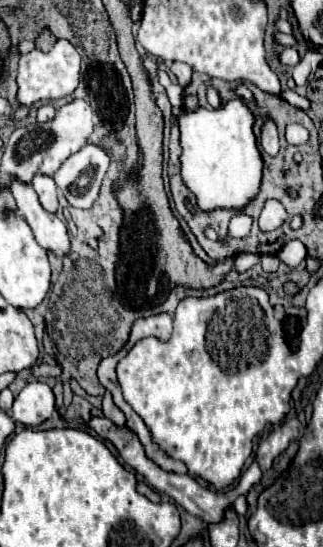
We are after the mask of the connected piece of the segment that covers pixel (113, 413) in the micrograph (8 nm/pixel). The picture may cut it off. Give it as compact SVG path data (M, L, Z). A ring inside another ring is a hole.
M105 393L105 395L103 395L103 415L105 415L107 419L111 419L117 427L123 427L123 425L125 425L125 415L123 415L123 411L113 403L111 393Z

